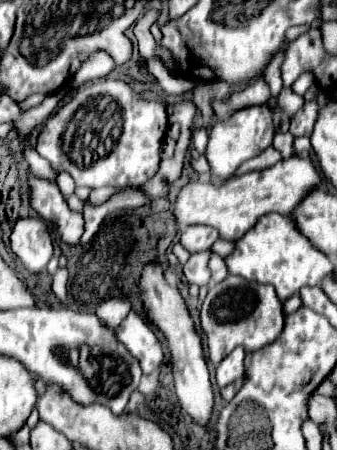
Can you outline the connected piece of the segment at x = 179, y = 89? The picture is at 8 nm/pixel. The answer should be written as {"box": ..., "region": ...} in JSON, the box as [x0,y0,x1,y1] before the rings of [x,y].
{"box":[148,59,196,95],"region":[[[148,59],[148,67],[150,67],[150,73],[158,79],[160,87],[168,93],[168,95],[184,95],[184,93],[192,93],[196,83],[194,81],[188,81],[184,77],[178,77],[174,73],[170,73],[158,59]]]}

